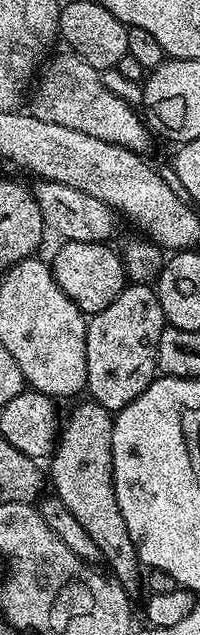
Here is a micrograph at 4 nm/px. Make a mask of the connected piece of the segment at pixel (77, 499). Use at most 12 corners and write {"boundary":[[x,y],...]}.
{"boundary":[[79,404],[47,475],[99,545],[108,574],[139,587],[113,488],[113,420]]}

